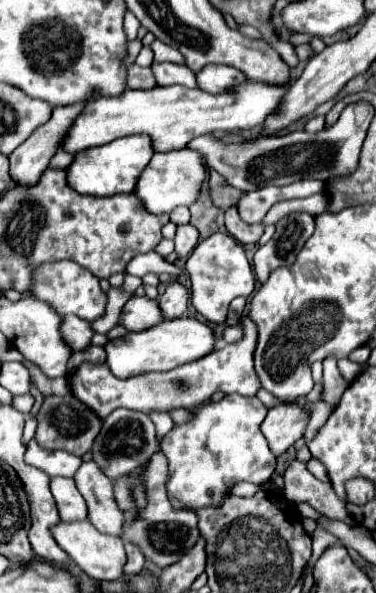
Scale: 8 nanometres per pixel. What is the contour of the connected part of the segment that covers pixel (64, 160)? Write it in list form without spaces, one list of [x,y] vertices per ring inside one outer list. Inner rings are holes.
[[[59,148],[57,154],[51,158],[51,166],[57,166],[57,168],[67,168],[71,162],[73,162],[73,154],[67,154],[67,150]]]

